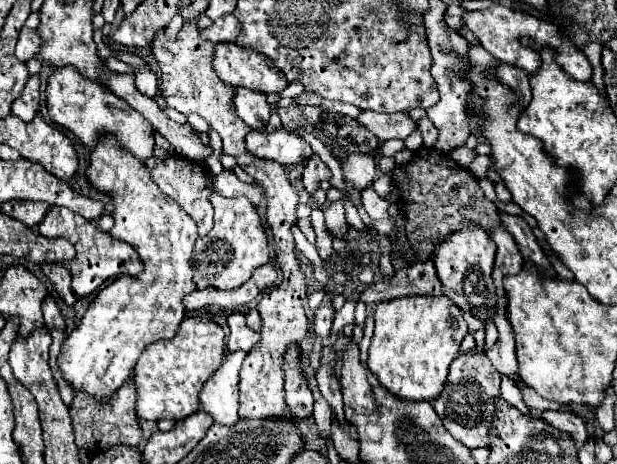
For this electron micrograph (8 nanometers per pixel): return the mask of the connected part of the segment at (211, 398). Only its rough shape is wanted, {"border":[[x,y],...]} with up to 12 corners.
{"border":[[244,352],[204,384],[200,408],[214,422],[238,422],[238,372]]}

